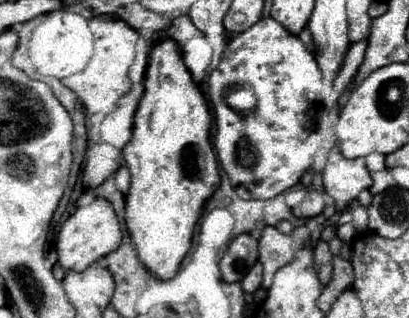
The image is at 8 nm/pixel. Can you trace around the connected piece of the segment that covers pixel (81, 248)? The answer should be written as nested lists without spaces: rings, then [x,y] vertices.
[[[96,198],[90,206],[78,208],[60,228],[58,240],[56,240],[56,252],[58,252],[58,264],[64,270],[74,270],[82,272],[86,270],[92,262],[96,262],[100,256],[106,256],[114,252],[122,242],[122,232],[120,224],[110,202]]]

